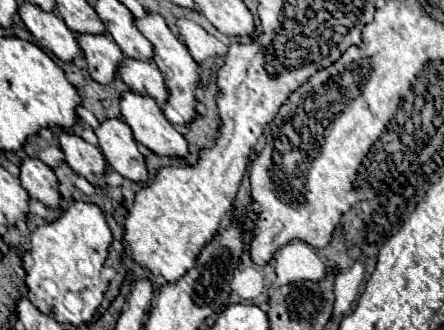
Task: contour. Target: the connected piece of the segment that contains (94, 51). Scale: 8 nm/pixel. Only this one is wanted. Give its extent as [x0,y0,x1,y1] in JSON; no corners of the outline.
[77,34,125,84]

